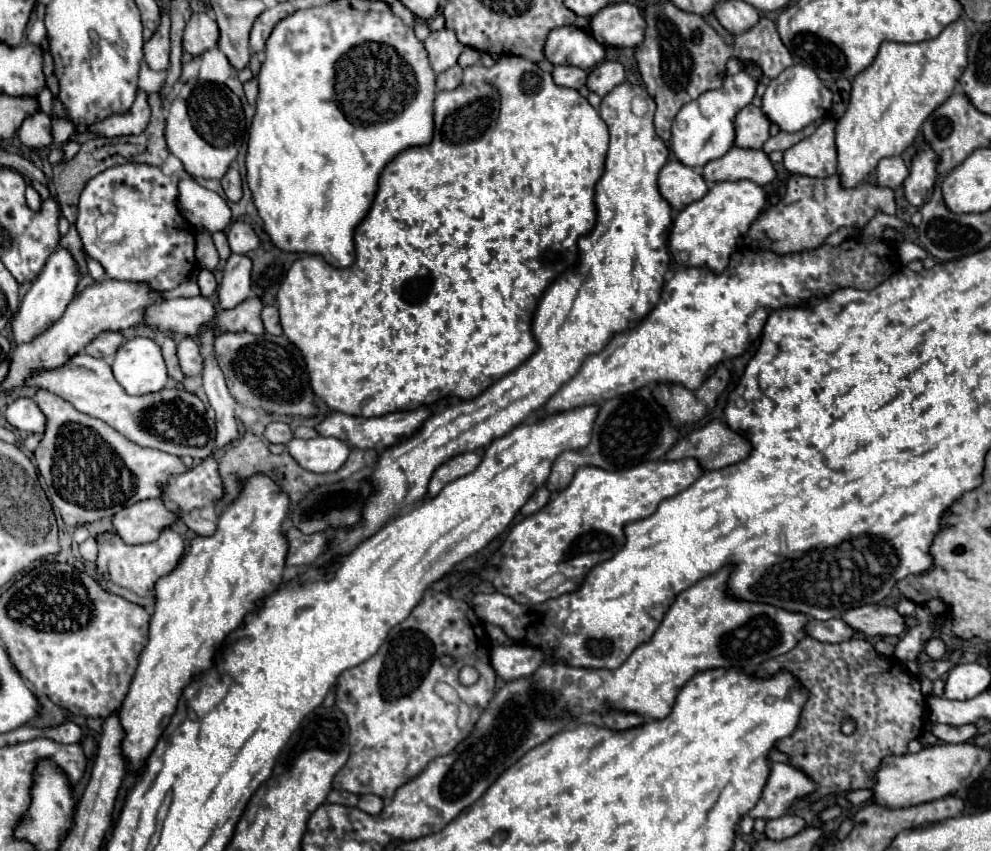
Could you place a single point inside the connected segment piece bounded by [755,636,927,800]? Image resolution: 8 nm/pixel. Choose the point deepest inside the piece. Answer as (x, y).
(850, 680)

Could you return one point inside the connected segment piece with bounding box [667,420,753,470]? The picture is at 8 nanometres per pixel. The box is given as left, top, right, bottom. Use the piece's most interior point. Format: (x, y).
(715, 446)

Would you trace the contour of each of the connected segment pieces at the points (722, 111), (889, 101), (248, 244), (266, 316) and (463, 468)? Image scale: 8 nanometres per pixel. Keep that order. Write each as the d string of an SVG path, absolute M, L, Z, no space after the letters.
M741 70L735 76L727 76L721 88L707 90L697 100L685 104L675 116L671 128L671 150L677 156L677 160L689 168L699 168L711 160L721 158L733 146L735 140L733 120L737 112L753 100L755 88L757 82L745 70Z
M963 20L953 22L937 38L927 42L917 42L917 44L883 42L875 62L855 76L849 106L835 126L837 174L841 178L841 186L855 188L863 184L869 178L869 174L877 168L881 158L899 156L907 146L911 146L923 122L955 90L955 82L963 74L963 66L967 66L967 30Z
M233 222L227 230L227 242L233 254L247 254L249 250L259 246L259 238L253 228L245 222Z
M265 306L263 312L261 312L261 320L263 320L263 326L269 334L275 334L279 336L281 334L281 326L279 326L279 312L275 306Z
M475 450L475 452L465 452L465 454L459 454L455 458L451 458L449 462L445 462L443 466L439 466L429 482L429 496L435 496L439 494L439 490L447 484L447 482L453 482L455 478L461 478L465 474L469 474L471 470L475 470L475 466L479 466L483 458L483 452L481 450Z

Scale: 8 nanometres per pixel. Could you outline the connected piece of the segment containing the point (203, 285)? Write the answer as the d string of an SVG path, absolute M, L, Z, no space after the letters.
M197 270L195 280L197 280L199 288L201 288L201 296L211 296L215 292L215 288L217 288L213 272L209 272L209 270Z

